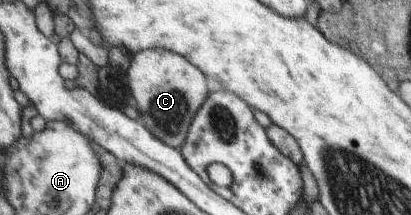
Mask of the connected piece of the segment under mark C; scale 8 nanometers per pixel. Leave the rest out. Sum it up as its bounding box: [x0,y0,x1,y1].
[127,48,207,151]

